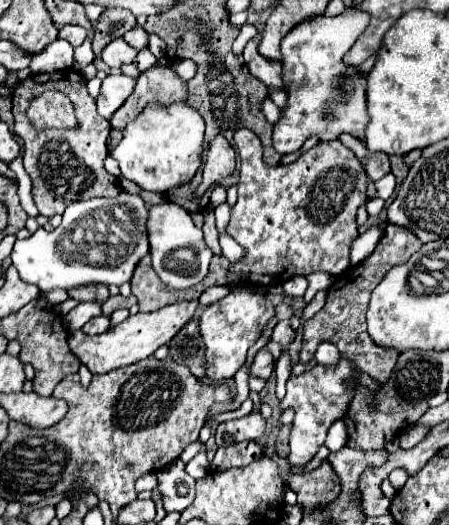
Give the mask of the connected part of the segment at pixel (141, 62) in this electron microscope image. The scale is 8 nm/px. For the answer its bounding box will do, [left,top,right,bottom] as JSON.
[134,47,170,73]

